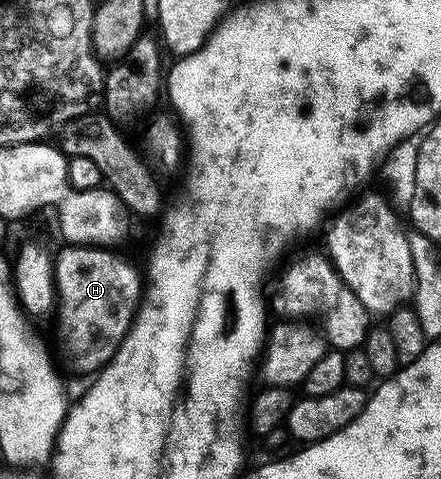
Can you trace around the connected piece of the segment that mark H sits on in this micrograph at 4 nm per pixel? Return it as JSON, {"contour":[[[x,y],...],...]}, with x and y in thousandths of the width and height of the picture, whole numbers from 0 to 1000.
{"contour":[[[156,511],[145,518],[150,524],[129,541],[129,574],[125,566],[125,649],[129,641],[129,708],[138,714],[138,741],[147,747],[147,758],[166,775],[177,775],[184,783],[209,785],[229,772],[245,758],[249,745],[270,729],[270,720],[283,710],[283,697],[293,691],[293,676],[302,670],[306,656],[306,635],[317,626],[324,614],[324,591],[302,568],[299,557],[283,541],[272,541],[263,532],[263,522],[231,520],[218,511]]]}

